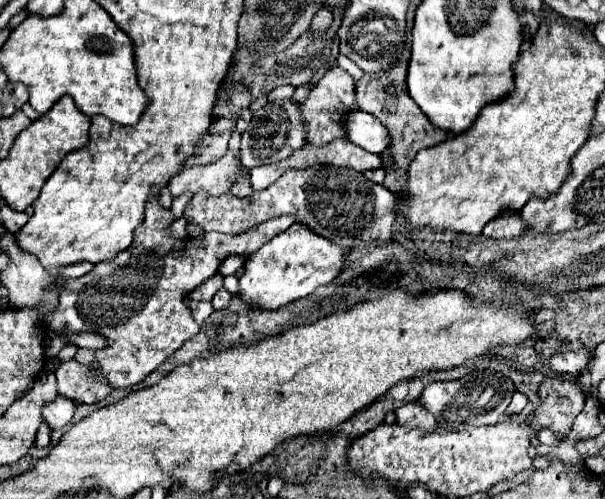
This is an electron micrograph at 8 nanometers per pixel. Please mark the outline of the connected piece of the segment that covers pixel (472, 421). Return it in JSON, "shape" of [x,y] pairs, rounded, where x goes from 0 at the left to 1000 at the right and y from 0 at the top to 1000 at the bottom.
{"shape":[[[785,743],[752,764],[722,764],[699,780],[693,804],[722,836],[732,860],[765,860],[772,852],[818,852],[845,808],[851,772],[821,743]]]}

